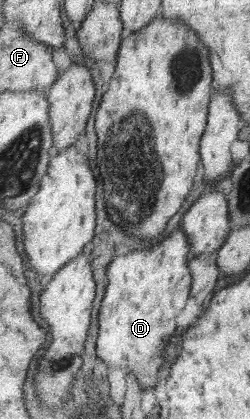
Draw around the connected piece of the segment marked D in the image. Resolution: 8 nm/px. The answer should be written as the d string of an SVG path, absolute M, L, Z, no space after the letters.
M180 224L174 232L161 237L161 241L158 243L153 243L145 249L141 247L141 249L128 251L124 255L115 256L107 268L108 285L98 317L97 356L110 369L120 367L125 373L132 372L143 391L150 390L157 385L157 373L159 373L161 365L165 363L169 339L177 329L175 317L185 309L187 299L192 292L193 277L191 277L187 266L191 250L190 237Z

